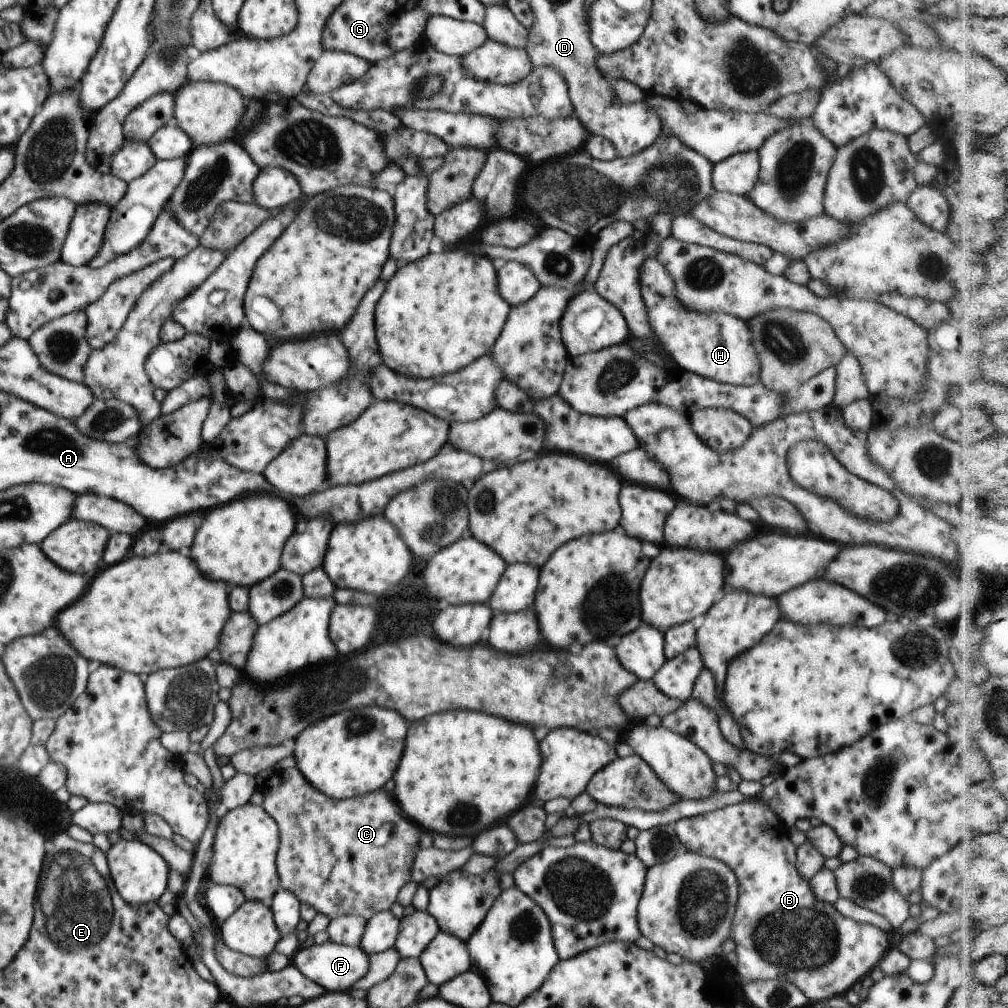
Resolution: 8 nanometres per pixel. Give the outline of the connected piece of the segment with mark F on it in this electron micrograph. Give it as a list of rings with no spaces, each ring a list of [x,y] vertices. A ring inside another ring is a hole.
[[[329,940],[320,945],[312,944],[310,947],[300,948],[291,962],[301,974],[326,991],[350,992],[352,986],[360,981],[360,978],[364,978],[364,974],[368,974],[370,955],[360,947],[341,945]]]

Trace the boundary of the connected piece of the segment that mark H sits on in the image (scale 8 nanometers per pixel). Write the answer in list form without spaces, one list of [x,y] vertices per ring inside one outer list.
[[[646,258],[644,266],[640,268],[640,288],[642,288],[642,298],[648,310],[648,322],[652,326],[652,332],[660,340],[660,344],[679,367],[687,372],[732,385],[751,386],[759,383],[760,360],[752,345],[749,325],[746,321],[726,314],[726,312],[696,312],[688,310],[678,298],[674,289],[676,282],[668,274],[666,268],[658,262],[656,258]]]

